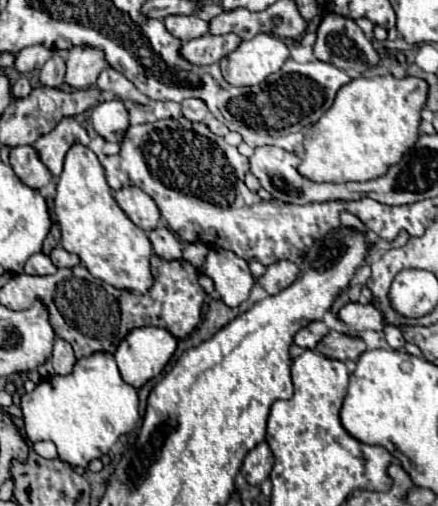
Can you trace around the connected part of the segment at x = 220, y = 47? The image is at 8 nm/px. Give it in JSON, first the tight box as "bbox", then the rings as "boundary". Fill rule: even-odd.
{"bbox":[181,34,241,64],"boundary":[[[205,34],[201,38],[185,42],[181,54],[191,64],[215,64],[221,58],[229,56],[239,46],[239,42],[241,38],[237,38],[237,34],[225,34],[225,36]]]}

